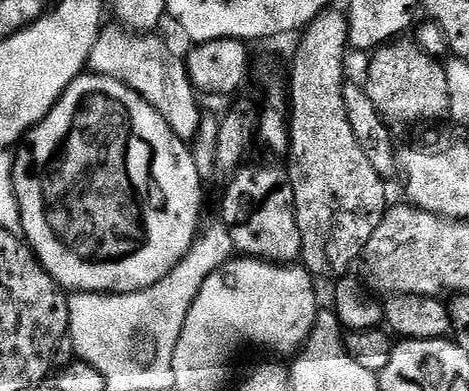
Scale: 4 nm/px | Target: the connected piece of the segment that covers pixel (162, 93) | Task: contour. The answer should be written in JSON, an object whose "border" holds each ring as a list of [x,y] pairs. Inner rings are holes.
{"border":[[[124,25],[117,27],[102,26],[99,37],[95,41],[95,49],[91,49],[88,70],[95,75],[106,75],[139,93],[143,101],[150,103],[167,121],[167,125],[180,139],[193,141],[199,133],[203,116],[202,100],[198,91],[193,88],[189,74],[185,68],[185,60],[176,55],[157,33],[138,33],[130,31]]]}

